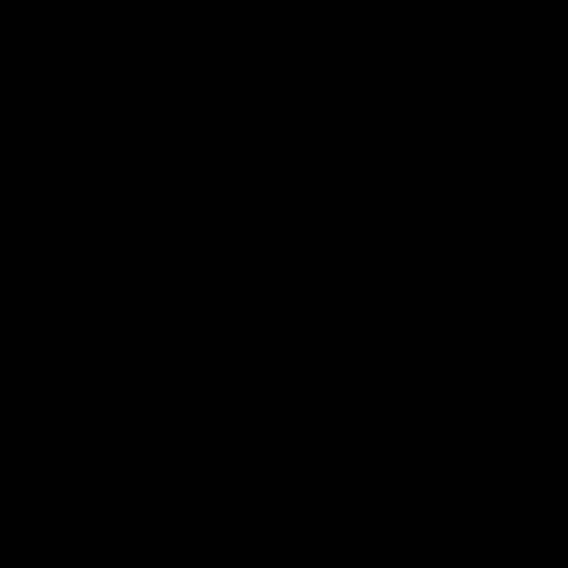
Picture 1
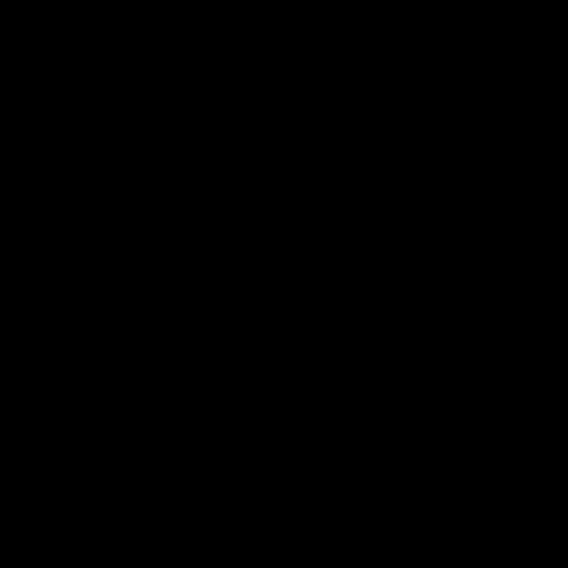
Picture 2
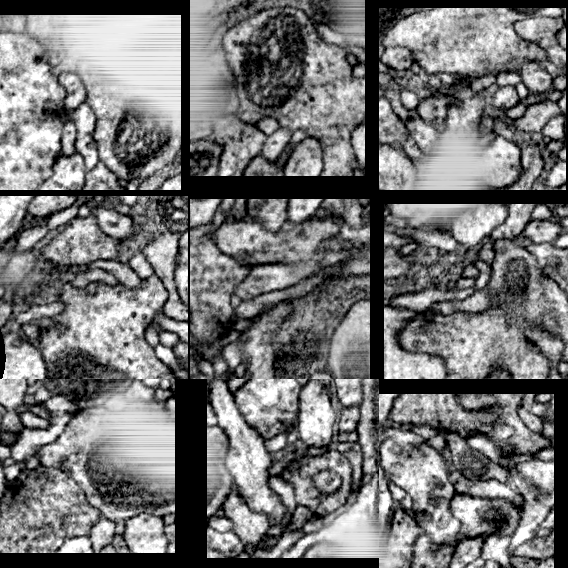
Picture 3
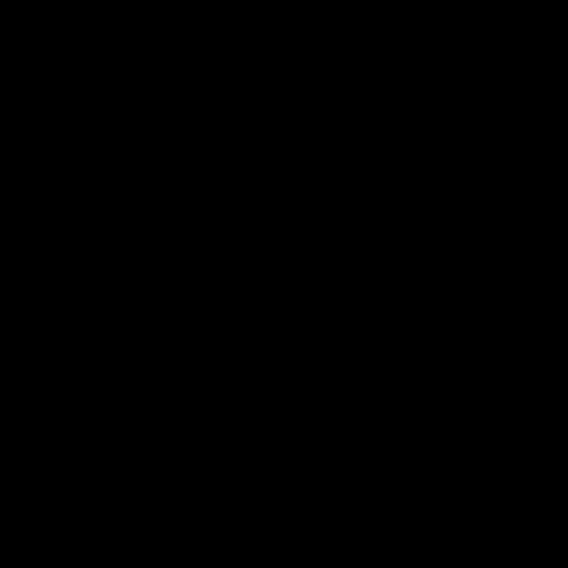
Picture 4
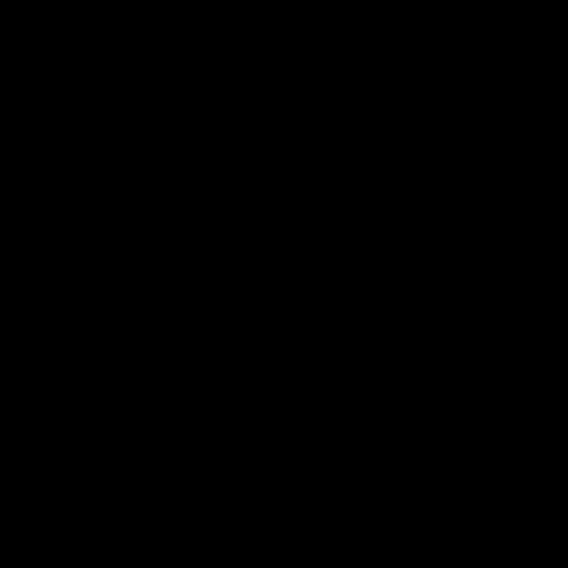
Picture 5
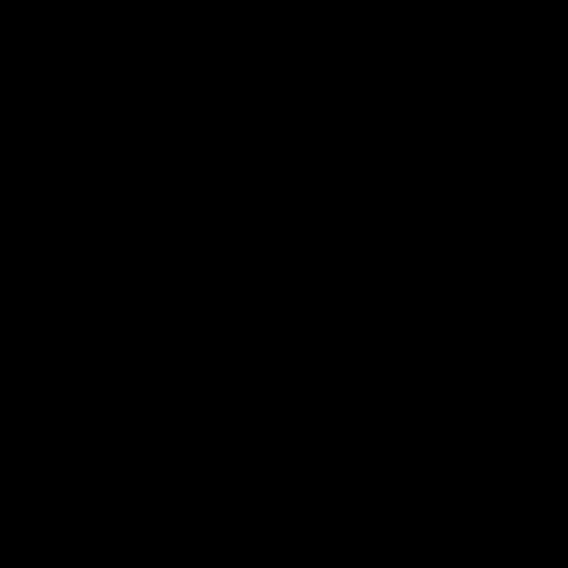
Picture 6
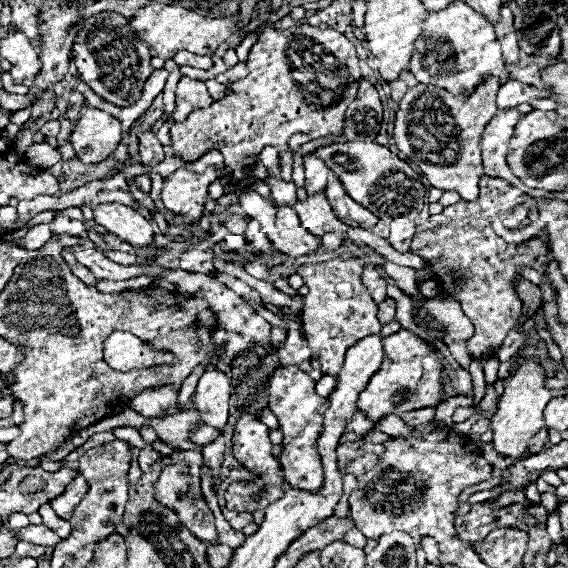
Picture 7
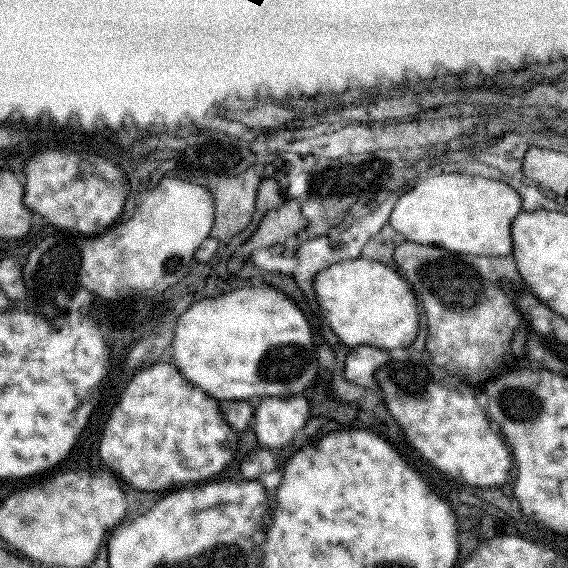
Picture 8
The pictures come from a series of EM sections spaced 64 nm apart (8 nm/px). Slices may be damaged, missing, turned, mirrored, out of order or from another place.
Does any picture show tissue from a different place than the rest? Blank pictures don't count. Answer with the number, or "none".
8

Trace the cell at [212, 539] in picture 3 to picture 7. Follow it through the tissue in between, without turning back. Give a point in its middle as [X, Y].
[339, 560]

